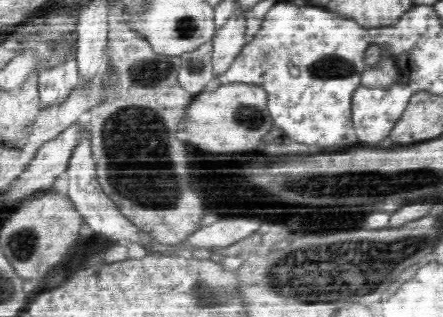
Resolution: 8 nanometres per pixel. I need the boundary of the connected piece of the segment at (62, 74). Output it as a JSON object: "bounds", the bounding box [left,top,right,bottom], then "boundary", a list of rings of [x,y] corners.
{"bounds":[38,56,80,108],"boundary":[[[74,56],[56,68],[42,68],[38,73],[39,108],[46,105],[57,104],[80,84],[78,76],[78,64]]]}

